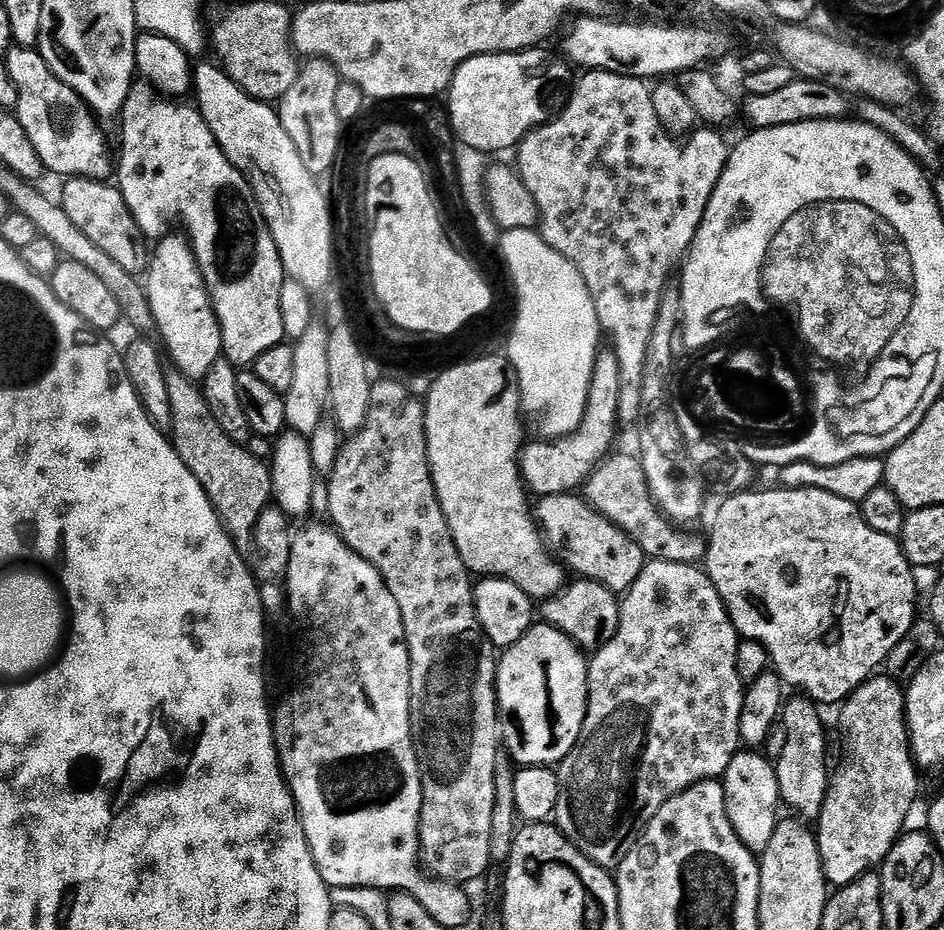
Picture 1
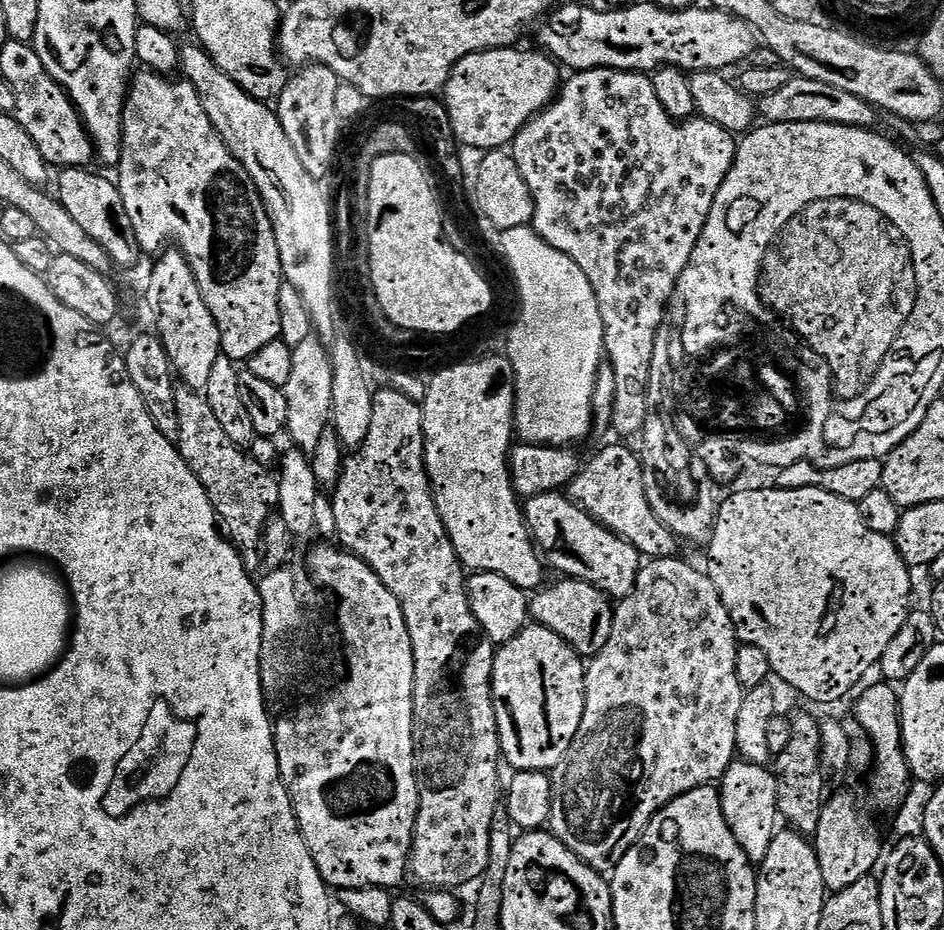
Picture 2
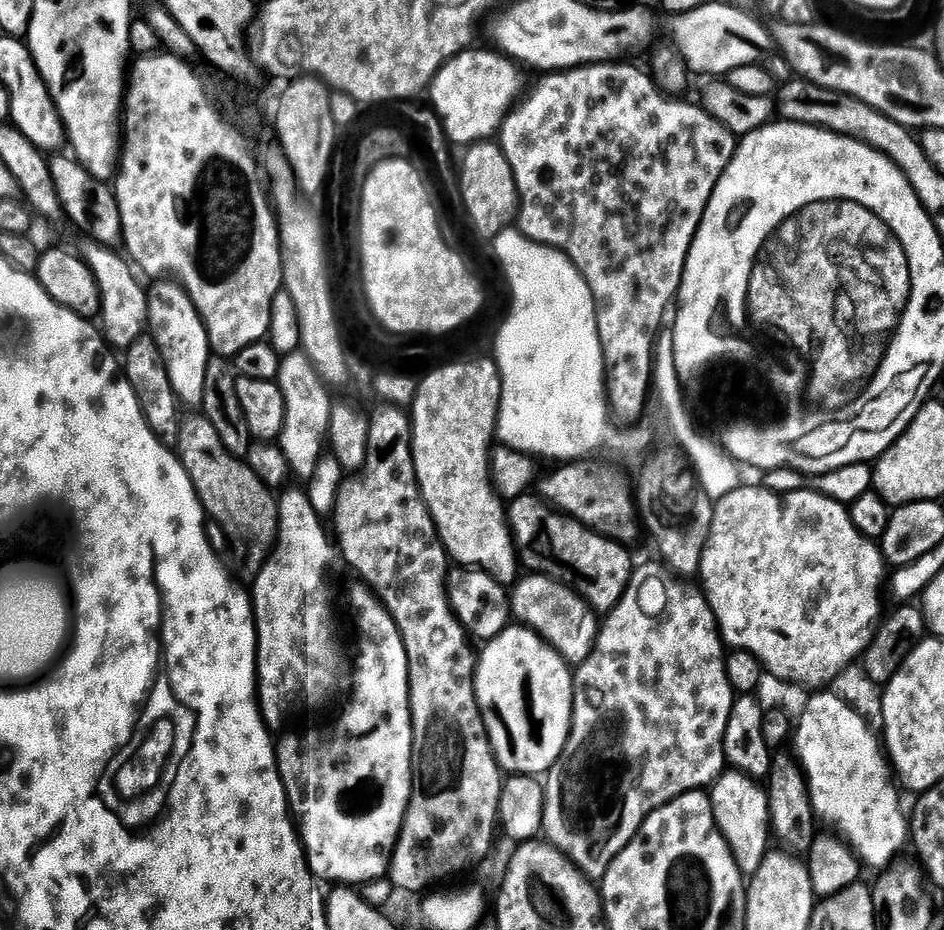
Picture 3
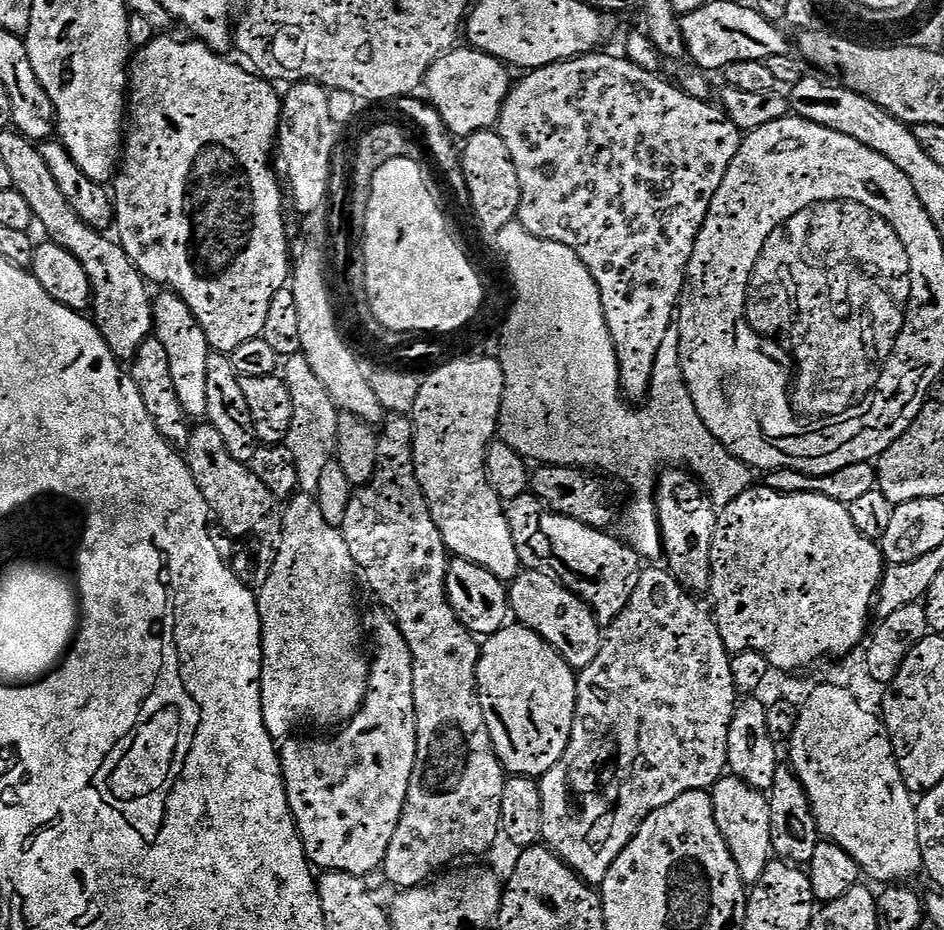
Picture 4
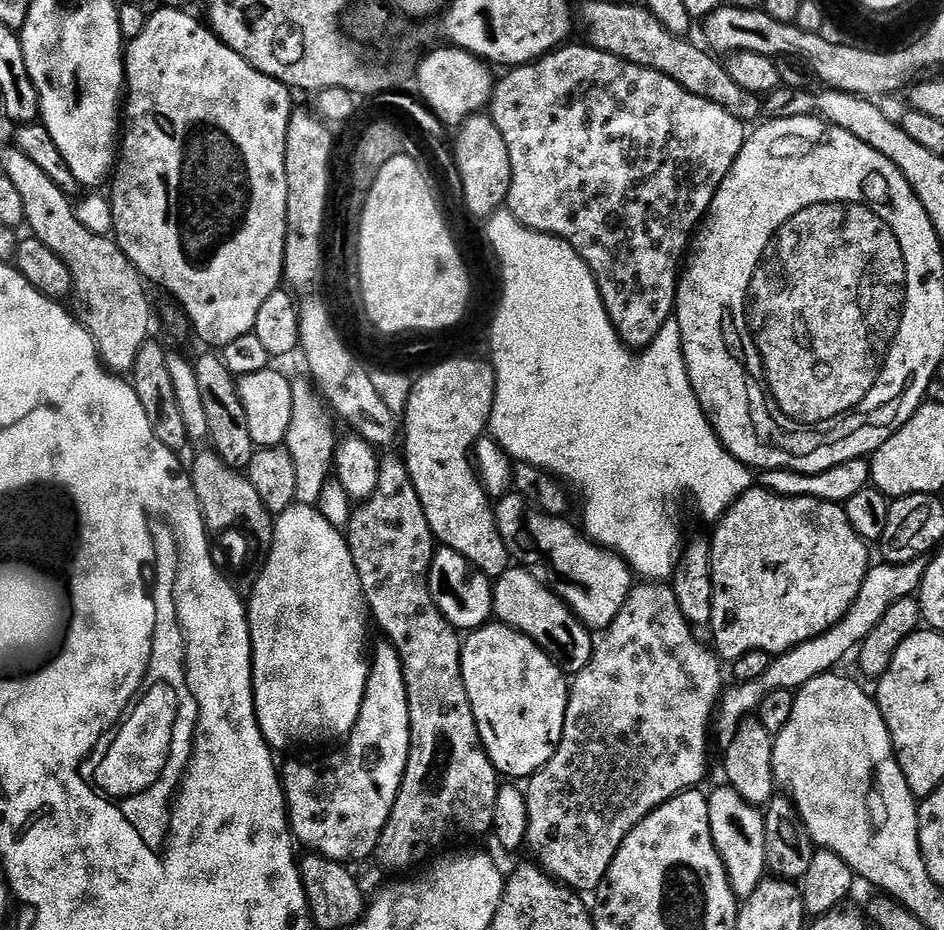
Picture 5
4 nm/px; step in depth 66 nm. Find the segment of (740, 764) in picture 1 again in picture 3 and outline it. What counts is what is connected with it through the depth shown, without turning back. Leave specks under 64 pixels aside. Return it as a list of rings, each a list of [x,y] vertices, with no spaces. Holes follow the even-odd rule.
[[[732,770],[722,775],[712,788],[721,833],[730,840],[742,869],[750,874],[760,868],[770,850],[770,800],[759,784],[761,783],[755,777]]]

